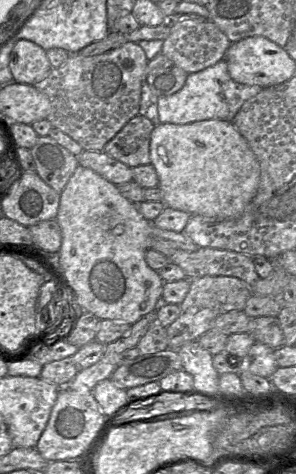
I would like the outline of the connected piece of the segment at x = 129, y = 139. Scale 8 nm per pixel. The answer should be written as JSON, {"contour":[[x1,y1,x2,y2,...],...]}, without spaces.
{"contour":[[136,115,105,144,103,151,130,168,150,164,150,138,154,126,147,117]]}

